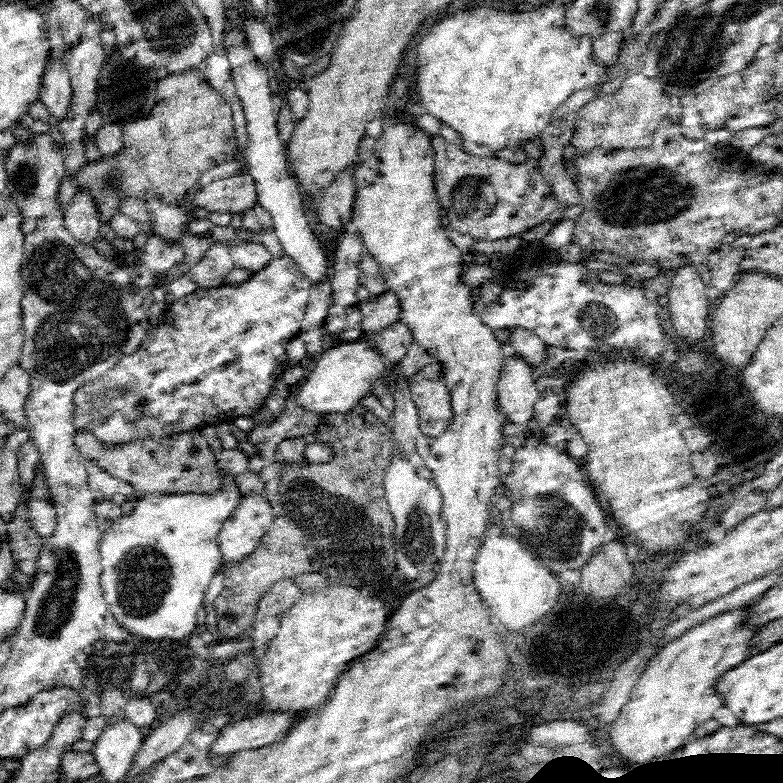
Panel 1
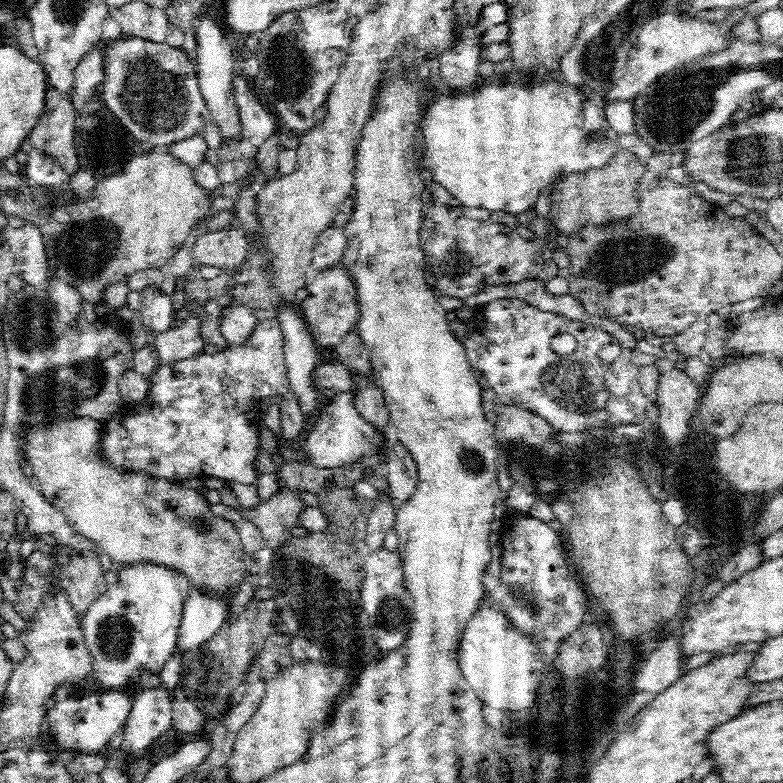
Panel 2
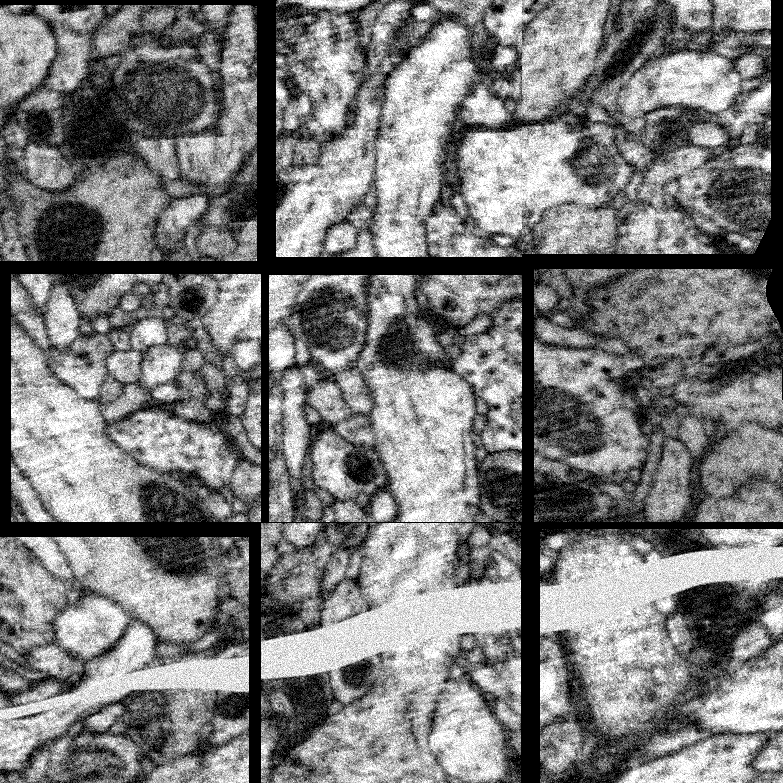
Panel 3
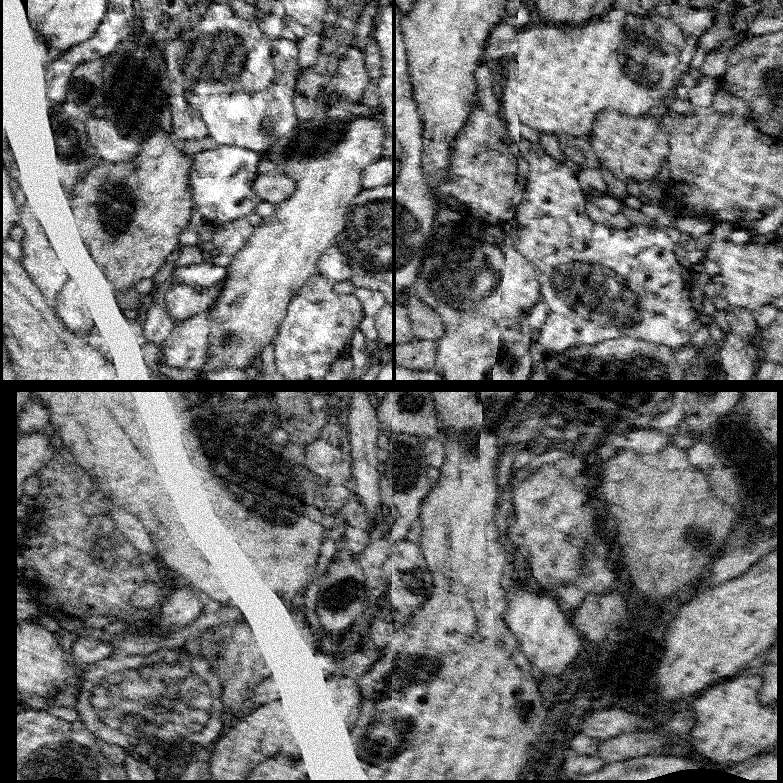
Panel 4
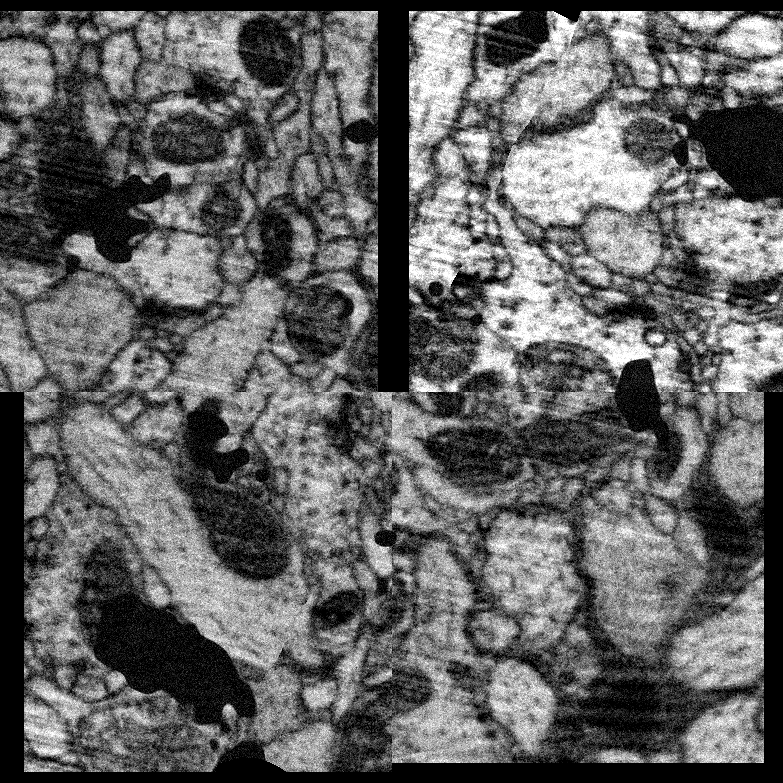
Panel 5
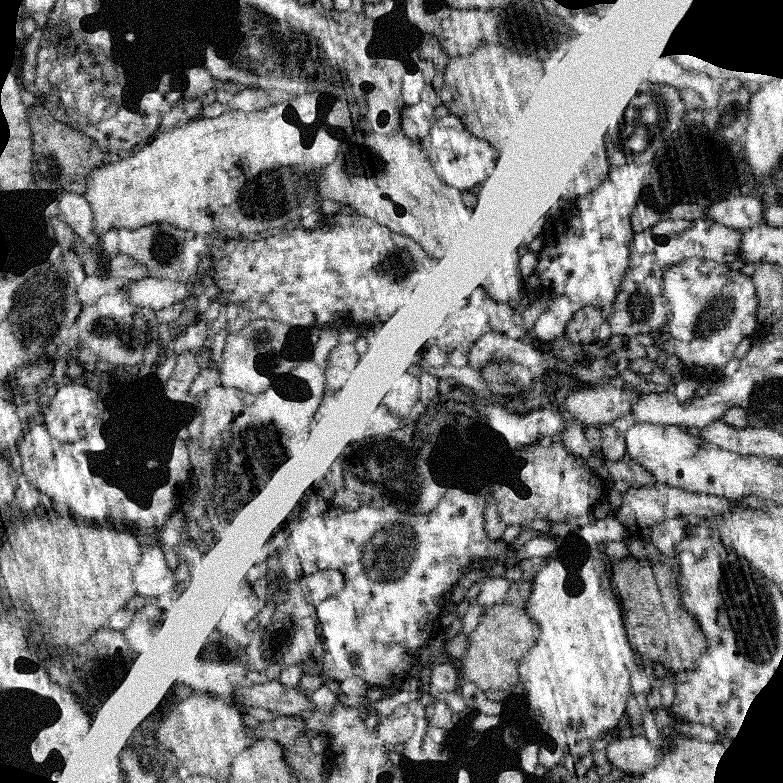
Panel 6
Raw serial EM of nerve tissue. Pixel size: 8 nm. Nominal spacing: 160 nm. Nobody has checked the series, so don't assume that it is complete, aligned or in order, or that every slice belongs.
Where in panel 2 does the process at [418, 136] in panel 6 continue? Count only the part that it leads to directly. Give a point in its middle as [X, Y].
[156, 314]

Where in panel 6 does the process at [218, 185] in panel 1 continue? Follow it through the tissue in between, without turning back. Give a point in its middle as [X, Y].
[583, 326]

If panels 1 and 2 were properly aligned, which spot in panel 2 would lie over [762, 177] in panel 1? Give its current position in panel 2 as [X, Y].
[742, 242]

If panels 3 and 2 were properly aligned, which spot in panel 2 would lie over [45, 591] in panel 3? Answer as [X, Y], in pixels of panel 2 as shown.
[95, 590]

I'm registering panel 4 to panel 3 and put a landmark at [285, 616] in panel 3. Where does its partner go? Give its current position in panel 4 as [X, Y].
[367, 563]

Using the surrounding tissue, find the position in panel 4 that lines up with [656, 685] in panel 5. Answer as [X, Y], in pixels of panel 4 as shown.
[681, 646]

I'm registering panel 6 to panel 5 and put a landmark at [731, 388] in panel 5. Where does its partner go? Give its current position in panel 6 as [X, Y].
[335, 714]

